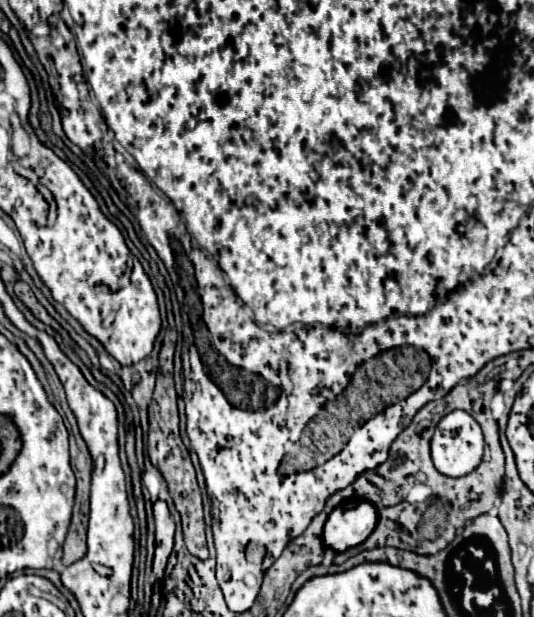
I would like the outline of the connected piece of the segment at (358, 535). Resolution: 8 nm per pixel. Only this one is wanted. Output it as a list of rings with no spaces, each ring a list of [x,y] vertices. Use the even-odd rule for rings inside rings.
[[[355,496],[341,502],[325,522],[325,546],[343,552],[361,544],[377,524],[377,508]]]

